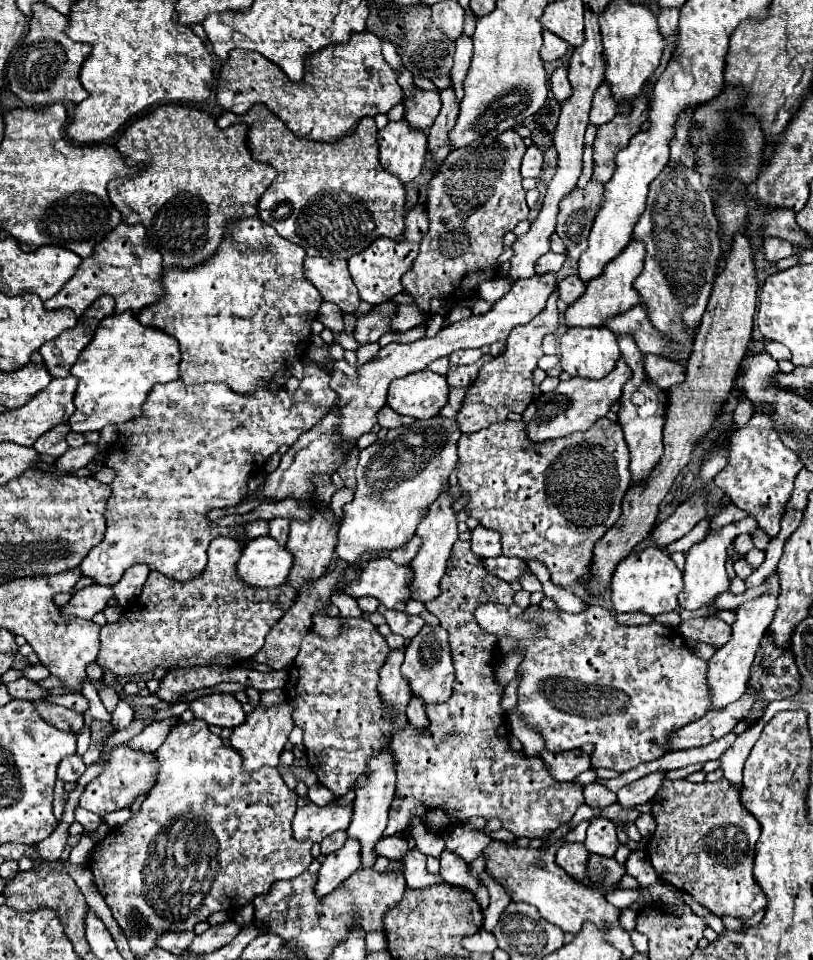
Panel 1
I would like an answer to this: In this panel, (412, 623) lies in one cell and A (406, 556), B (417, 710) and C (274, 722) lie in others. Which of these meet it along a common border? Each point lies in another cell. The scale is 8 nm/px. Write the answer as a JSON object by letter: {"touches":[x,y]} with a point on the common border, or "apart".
{"A":"apart","B":"apart","C":"apart"}

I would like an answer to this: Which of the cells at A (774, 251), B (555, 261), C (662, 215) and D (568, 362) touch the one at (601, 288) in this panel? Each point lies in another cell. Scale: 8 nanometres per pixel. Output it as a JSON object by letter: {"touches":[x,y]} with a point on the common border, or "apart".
{"A":"apart","B":"apart","C":{"touches":[642,267]},"D":{"touches":[586,327]}}

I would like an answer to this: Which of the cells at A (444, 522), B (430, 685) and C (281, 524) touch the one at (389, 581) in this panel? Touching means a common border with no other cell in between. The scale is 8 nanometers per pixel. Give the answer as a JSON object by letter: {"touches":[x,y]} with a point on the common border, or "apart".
{"A":{"touches":[411,581]},"B":"apart","C":"apart"}

